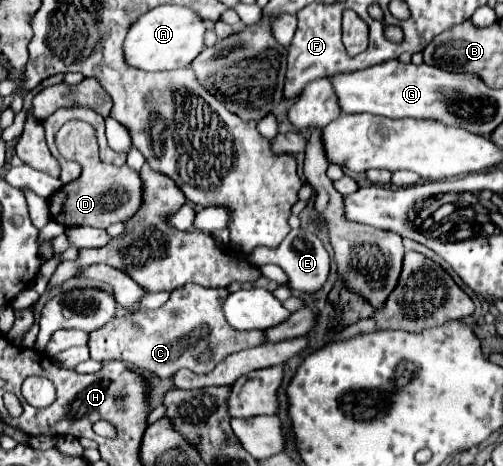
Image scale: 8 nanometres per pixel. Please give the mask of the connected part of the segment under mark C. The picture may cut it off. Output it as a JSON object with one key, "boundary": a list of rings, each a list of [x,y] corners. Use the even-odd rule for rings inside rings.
{"boundary":[[[200,285],[178,287],[160,309],[122,319],[114,317],[104,327],[92,331],[88,341],[90,357],[100,363],[118,359],[160,379],[172,377],[182,367],[196,373],[212,371],[226,355],[264,343],[262,331],[236,331],[224,321],[222,301],[226,295],[228,289],[206,289]],[[208,349],[210,361],[200,361],[198,357]]]}

